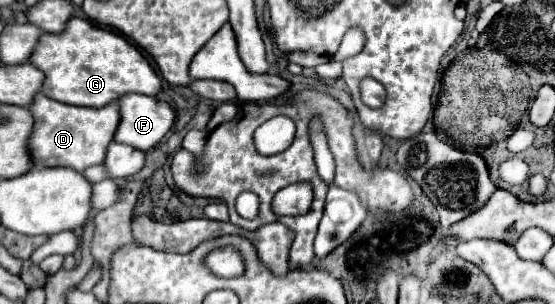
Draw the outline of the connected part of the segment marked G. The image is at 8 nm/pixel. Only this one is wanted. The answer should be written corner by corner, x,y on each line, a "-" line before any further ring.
84,18
78,22
66,22
66,28
58,34
42,34
38,48
34,48
30,62
46,74
42,94
56,102
72,106
106,106
120,96
136,92
156,96
160,92
160,76
122,34
94,26

